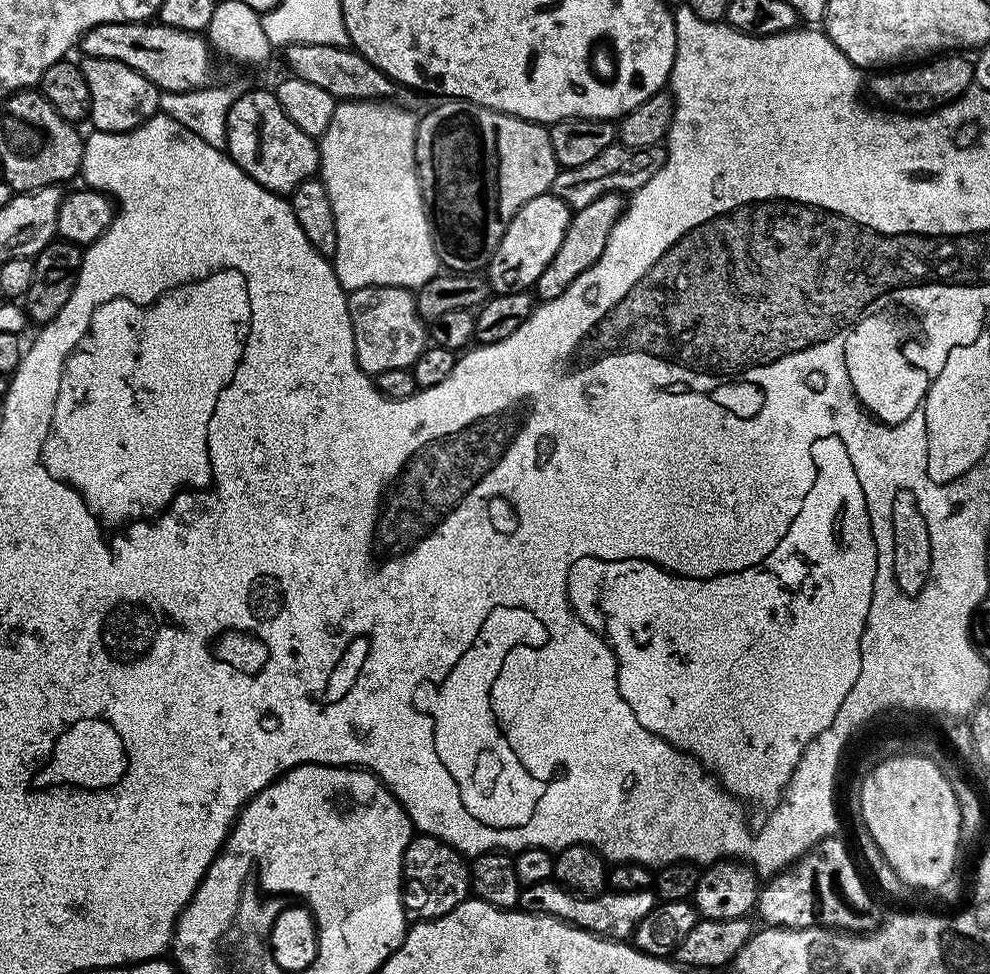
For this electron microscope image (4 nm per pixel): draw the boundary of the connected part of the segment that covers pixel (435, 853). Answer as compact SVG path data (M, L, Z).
M413 835L404 851L402 877L402 895L407 919L419 922L442 918L461 902L469 899L472 883L468 877L468 866L469 861L461 856L458 850L454 850L454 846L433 836Z

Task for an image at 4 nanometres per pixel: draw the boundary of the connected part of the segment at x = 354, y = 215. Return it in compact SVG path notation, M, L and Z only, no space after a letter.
M346 100L337 103L334 118L330 118L330 126L326 126L323 136L319 137L320 150L319 179L323 180L330 202L334 206L334 222L338 226L338 246L334 257L336 277L345 293L353 292L366 286L398 286L413 290L422 287L430 278L434 278L442 268L436 256L436 243L432 240L432 225L428 209L424 203L424 196L420 193L420 179L416 173L416 125L417 117L411 116L404 108L399 108L396 102L382 100Z

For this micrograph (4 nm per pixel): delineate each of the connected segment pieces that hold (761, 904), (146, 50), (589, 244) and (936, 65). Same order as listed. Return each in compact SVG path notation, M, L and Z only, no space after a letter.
M829 838L818 842L789 868L783 868L775 876L765 879L754 912L764 919L763 923L769 928L818 928L823 925L826 928L859 932L875 929L878 924L876 904L872 901L872 896L868 893L868 888L864 885L864 880L860 877L847 846L840 841L840 838Z
M159 22L99 24L82 37L85 57L117 60L130 70L138 70L161 93L192 92L205 87L213 78L213 49L203 35L178 30Z
M607 192L602 194L602 198L594 198L590 206L582 206L575 209L572 214L572 221L566 230L566 238L562 246L558 246L558 254L550 258L550 266L542 270L542 274L536 279L534 285L534 295L537 301L543 302L558 298L574 282L574 278L579 278L602 258L602 250L606 250L606 238L610 238L610 230L618 222L626 207L626 200L621 193Z
M940 54L927 62L916 62L903 70L884 70L872 80L872 96L877 105L887 106L900 114L927 114L951 100L957 100L974 84L974 64L964 54Z

